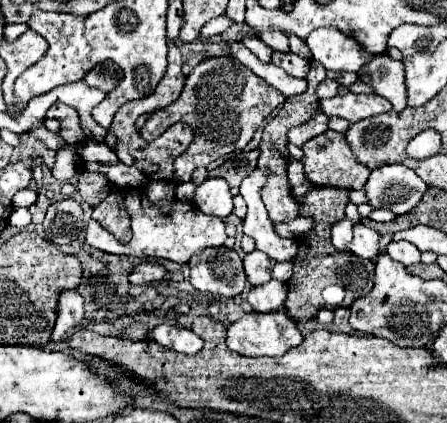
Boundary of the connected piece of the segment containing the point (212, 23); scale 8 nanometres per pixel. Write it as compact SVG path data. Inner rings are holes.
M227 16L213 18L213 20L209 20L209 24L205 24L205 28L201 28L199 36L201 36L201 40L209 40L209 38L213 38L213 36L217 36L217 34L225 32L231 24L233 24L233 20L231 20L231 18L227 18Z

